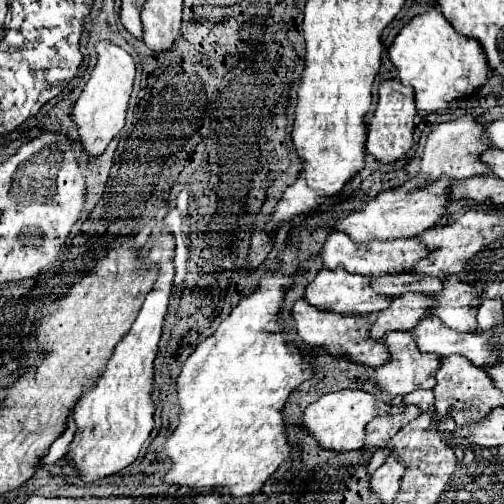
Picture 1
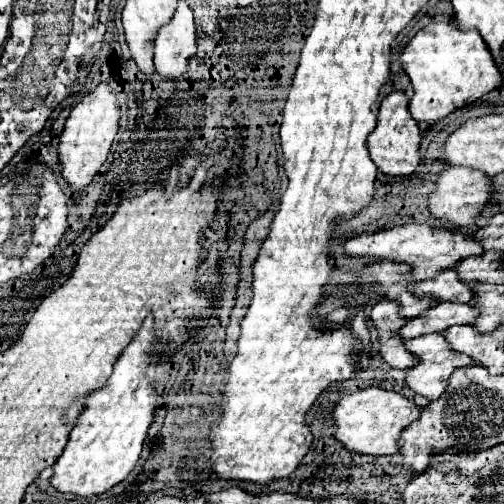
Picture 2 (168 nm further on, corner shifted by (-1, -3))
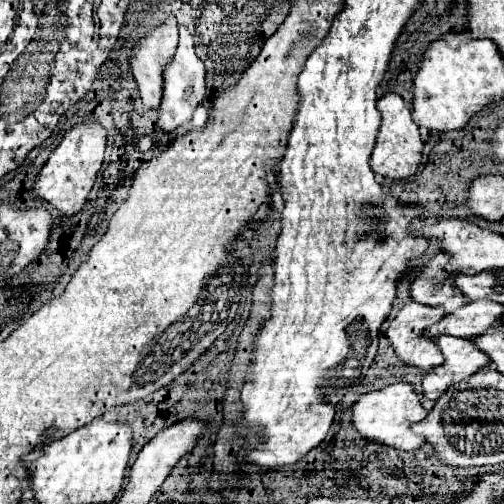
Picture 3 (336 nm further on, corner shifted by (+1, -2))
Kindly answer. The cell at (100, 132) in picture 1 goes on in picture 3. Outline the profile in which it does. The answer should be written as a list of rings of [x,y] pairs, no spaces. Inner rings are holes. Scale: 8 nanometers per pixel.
[[[81,123],[65,133],[61,145],[53,151],[45,167],[35,179],[33,193],[37,199],[51,203],[63,217],[71,217],[87,201],[87,195],[95,183],[95,177],[103,165],[105,153],[105,131],[99,123]]]

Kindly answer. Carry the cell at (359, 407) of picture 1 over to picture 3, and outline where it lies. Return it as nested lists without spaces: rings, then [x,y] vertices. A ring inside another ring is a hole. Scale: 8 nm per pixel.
[[[401,381],[401,383],[389,385],[385,389],[365,393],[365,395],[361,395],[359,403],[353,405],[351,413],[353,413],[353,427],[365,439],[379,441],[379,443],[385,443],[385,445],[391,445],[397,449],[405,449],[405,451],[413,451],[423,445],[423,437],[417,433],[411,433],[411,425],[425,419],[427,411],[423,409],[419,395],[415,393],[411,383]]]

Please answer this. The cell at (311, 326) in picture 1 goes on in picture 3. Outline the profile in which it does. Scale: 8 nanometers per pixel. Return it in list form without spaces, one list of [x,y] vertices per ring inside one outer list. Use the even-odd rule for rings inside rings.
[[[411,301],[407,305],[401,307],[401,311],[397,313],[397,317],[391,321],[389,329],[387,329],[387,339],[391,341],[395,353],[407,363],[407,365],[415,365],[419,369],[433,369],[433,367],[439,367],[443,363],[443,355],[439,351],[439,347],[433,343],[433,339],[429,339],[427,335],[421,335],[421,331],[425,331],[425,327],[441,321],[441,317],[445,317],[445,311],[443,307],[429,307],[429,305],[423,305],[423,303],[417,303],[417,301]]]

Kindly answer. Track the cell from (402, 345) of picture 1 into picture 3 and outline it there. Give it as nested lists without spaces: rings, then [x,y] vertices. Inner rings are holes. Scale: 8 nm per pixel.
[[[443,335],[437,337],[435,343],[445,355],[445,363],[423,377],[423,393],[429,399],[439,399],[453,383],[459,383],[489,365],[489,357],[479,347],[473,347],[473,341]]]

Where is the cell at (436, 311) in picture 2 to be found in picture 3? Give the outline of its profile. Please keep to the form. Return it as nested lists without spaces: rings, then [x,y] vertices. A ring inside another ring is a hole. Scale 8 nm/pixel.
[[[489,299],[473,301],[435,323],[435,337],[451,335],[461,339],[473,339],[473,335],[485,335],[485,331],[489,331],[493,325],[499,325],[501,315],[503,305]]]

